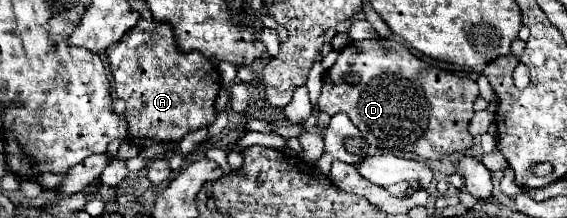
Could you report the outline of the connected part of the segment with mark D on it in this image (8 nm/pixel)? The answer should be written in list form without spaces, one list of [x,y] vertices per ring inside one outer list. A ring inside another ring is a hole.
[[[390,39],[350,41],[340,53],[338,61],[324,75],[324,89],[318,99],[320,111],[328,115],[346,113],[350,121],[362,131],[364,139],[372,147],[382,147],[400,153],[414,153],[420,159],[440,159],[450,153],[466,151],[472,145],[468,133],[468,121],[474,115],[472,103],[478,97],[478,85],[470,77],[460,77],[452,71],[444,71],[428,65],[420,57],[412,55],[402,43]],[[346,77],[358,77],[356,83],[348,83]]]

